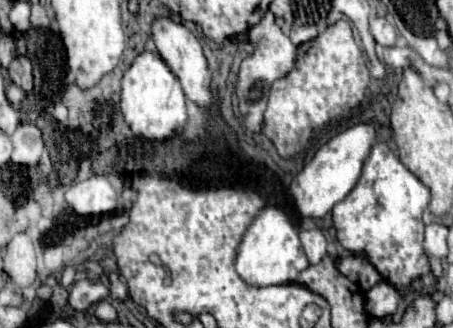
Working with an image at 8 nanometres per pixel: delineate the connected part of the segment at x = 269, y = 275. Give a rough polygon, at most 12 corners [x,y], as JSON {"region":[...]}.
{"region":[[266,207],[236,249],[246,285],[294,283],[308,267],[298,231]]}

